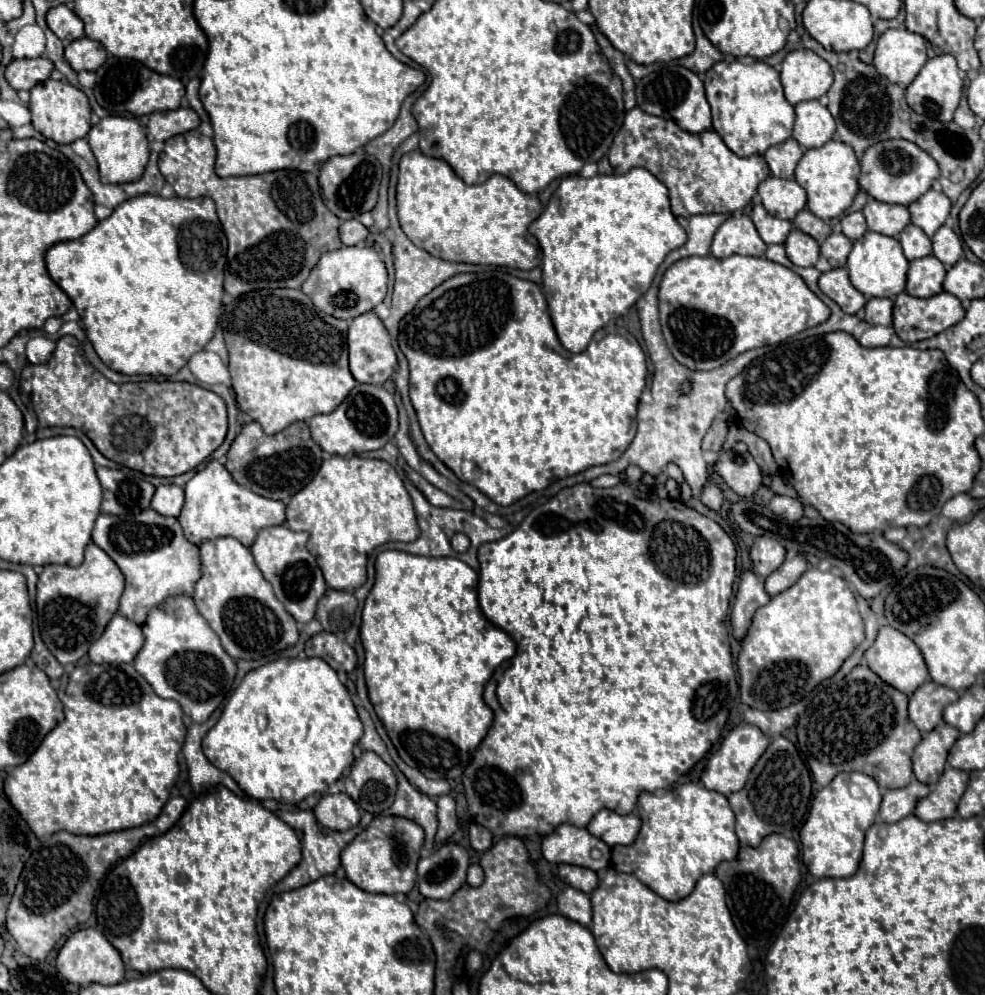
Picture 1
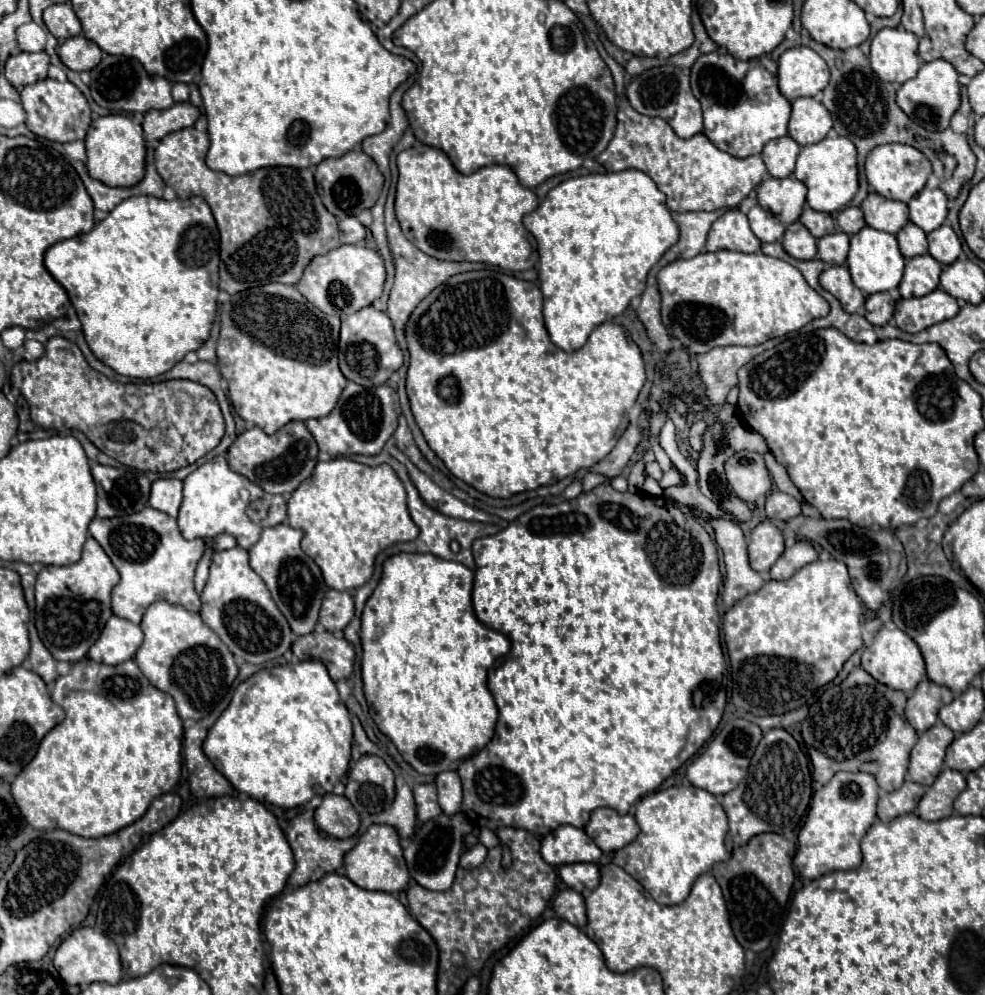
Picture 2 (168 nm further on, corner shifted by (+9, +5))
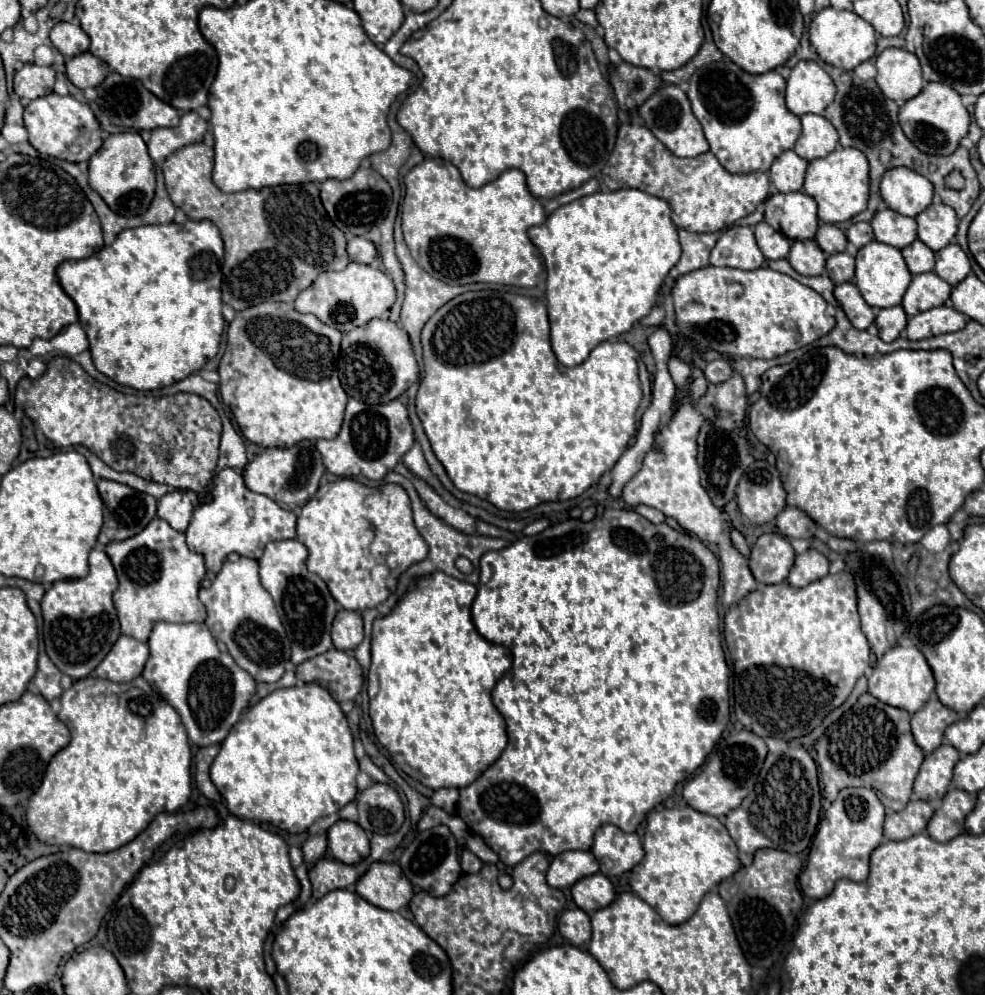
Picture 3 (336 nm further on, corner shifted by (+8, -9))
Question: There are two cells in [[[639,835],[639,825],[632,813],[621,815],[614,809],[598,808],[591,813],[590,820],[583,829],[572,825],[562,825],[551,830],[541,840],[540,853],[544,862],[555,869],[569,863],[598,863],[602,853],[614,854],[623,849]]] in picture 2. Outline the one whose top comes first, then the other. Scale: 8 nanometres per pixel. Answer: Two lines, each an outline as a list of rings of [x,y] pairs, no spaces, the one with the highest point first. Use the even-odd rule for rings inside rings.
[[[598,808],[583,828],[603,853],[614,854],[639,835],[639,825],[632,813],[621,815],[614,809]]]
[[[562,825],[541,840],[540,853],[544,862],[555,869],[569,863],[598,863],[602,851],[578,827]]]

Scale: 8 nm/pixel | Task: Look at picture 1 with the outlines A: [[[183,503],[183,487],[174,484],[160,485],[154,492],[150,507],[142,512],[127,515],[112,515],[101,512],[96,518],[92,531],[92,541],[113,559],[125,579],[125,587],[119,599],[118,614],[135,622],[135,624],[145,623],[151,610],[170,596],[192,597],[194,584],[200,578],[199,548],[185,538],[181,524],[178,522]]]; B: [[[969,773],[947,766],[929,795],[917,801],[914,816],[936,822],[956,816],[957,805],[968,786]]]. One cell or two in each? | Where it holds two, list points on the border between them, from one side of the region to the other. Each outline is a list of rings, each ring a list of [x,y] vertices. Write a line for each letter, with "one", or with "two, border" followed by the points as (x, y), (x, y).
A: two, border (149, 507), (163, 515), (177, 517)
B: one

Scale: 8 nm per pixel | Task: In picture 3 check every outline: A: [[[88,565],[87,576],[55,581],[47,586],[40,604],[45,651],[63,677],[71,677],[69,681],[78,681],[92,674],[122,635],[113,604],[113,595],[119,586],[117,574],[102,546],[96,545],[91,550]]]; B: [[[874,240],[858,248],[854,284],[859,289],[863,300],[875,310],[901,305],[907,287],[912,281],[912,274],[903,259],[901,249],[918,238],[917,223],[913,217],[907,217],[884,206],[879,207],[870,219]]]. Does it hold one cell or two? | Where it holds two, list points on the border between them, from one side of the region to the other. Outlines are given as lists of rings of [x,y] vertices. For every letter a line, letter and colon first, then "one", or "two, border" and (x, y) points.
A: one
B: two, border (874, 240), (890, 244), (900, 250)

